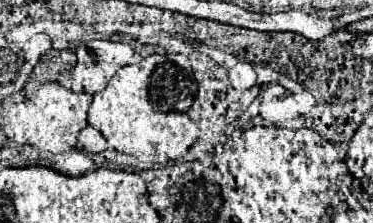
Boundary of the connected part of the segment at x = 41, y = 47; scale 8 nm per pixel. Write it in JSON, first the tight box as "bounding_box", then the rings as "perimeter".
{"bounding_box":[23,34,51,64],"perimeter":[[[35,34],[25,46],[23,46],[23,58],[29,62],[29,64],[35,64],[35,60],[47,52],[51,48],[51,42],[47,38],[47,34]]]}

